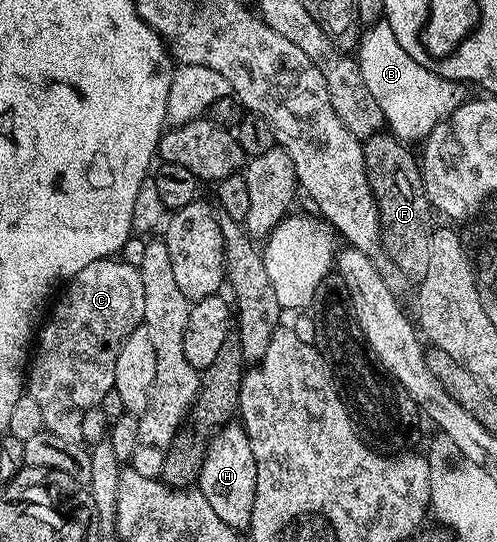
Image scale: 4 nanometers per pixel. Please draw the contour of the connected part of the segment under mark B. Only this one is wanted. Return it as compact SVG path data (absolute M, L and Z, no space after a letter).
M386 21L372 23L364 31L367 32L357 43L357 62L365 85L369 85L369 93L373 93L373 101L377 101L381 109L386 130L408 145L418 144L441 120L467 102L468 84L454 83L425 69L425 65L417 65L417 61L401 49L401 41L393 37L393 29Z

